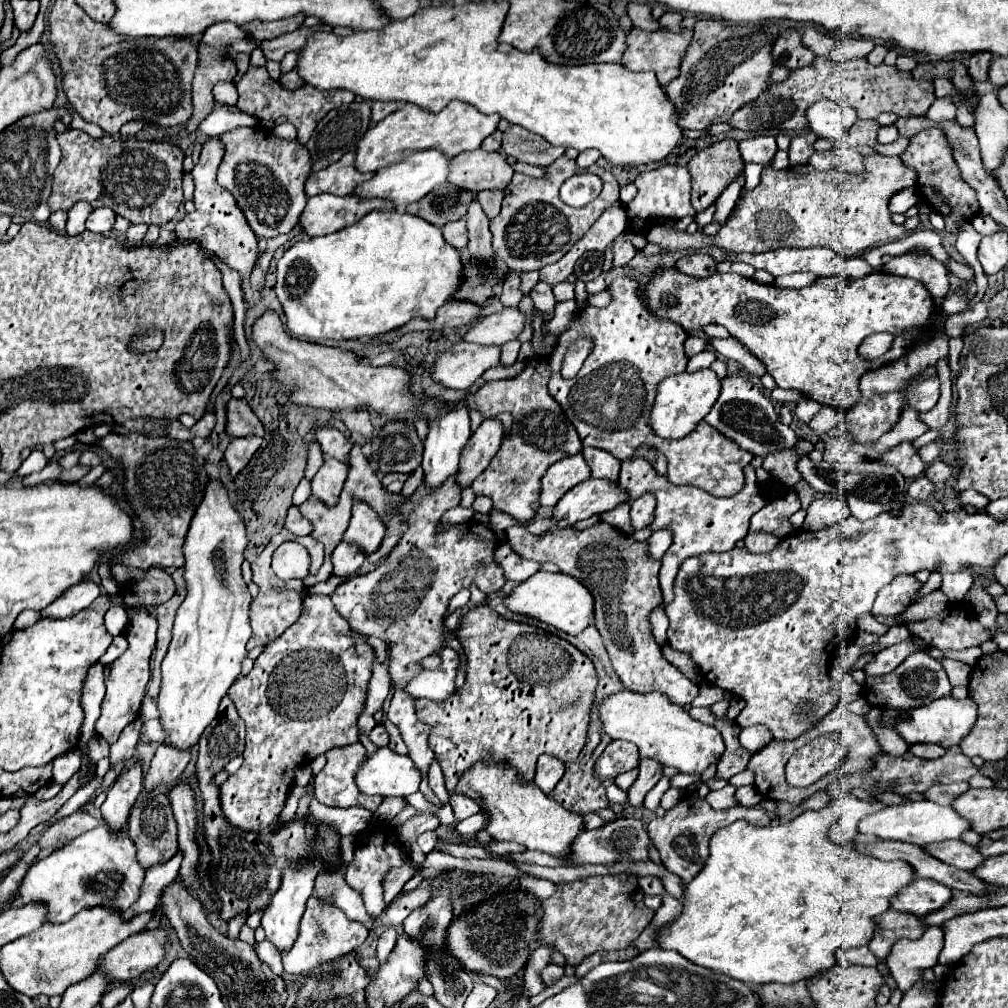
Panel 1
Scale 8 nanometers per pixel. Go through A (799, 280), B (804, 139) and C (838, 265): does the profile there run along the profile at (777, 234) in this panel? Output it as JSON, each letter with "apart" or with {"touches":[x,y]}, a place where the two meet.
{"A":"apart","B":{"touches":[798,164]},"C":{"touches":[794,247]}}

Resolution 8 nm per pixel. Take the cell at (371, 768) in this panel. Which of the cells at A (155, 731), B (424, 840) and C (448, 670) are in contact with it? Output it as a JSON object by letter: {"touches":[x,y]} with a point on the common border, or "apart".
{"A":"apart","B":"apart","C":"apart"}

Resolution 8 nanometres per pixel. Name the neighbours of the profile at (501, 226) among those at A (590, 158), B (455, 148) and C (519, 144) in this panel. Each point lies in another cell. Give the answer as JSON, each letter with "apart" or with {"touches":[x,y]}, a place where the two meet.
{"A":{"touches":[577,165]},"B":"apart","C":{"touches":[554,161]}}

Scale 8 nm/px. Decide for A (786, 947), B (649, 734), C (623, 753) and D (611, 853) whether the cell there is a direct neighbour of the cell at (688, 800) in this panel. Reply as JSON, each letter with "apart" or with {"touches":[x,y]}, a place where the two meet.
{"A":{"touches":[713,835]},"B":"apart","C":"apart","D":{"touches":[647,833]}}

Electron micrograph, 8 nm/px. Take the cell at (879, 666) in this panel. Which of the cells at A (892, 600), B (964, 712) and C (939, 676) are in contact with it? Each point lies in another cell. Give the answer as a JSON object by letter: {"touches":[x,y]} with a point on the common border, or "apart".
{"A":"apart","B":"apart","C":{"touches":[897,665]}}

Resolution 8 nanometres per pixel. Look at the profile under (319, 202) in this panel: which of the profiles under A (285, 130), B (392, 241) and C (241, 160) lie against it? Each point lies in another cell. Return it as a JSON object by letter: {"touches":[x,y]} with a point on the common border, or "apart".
{"A":"apart","B":{"touches":[352,223]},"C":{"touches":[302,210]}}

